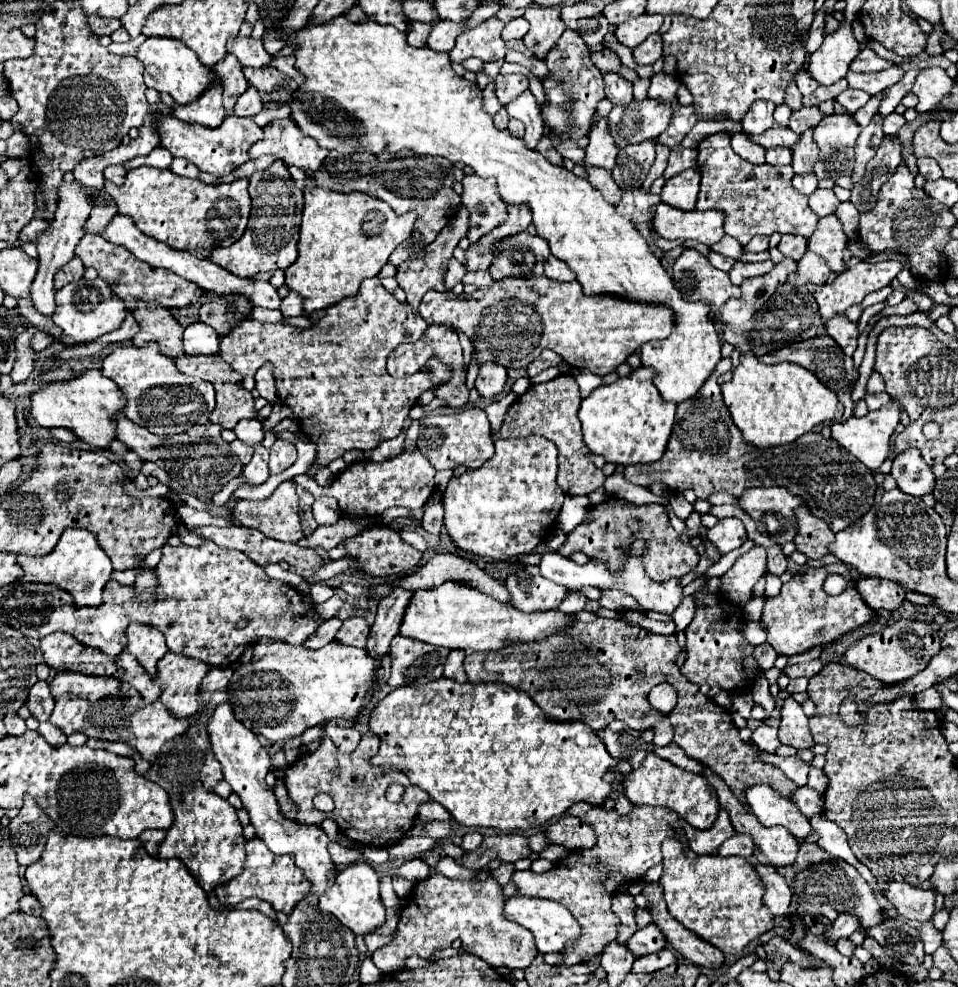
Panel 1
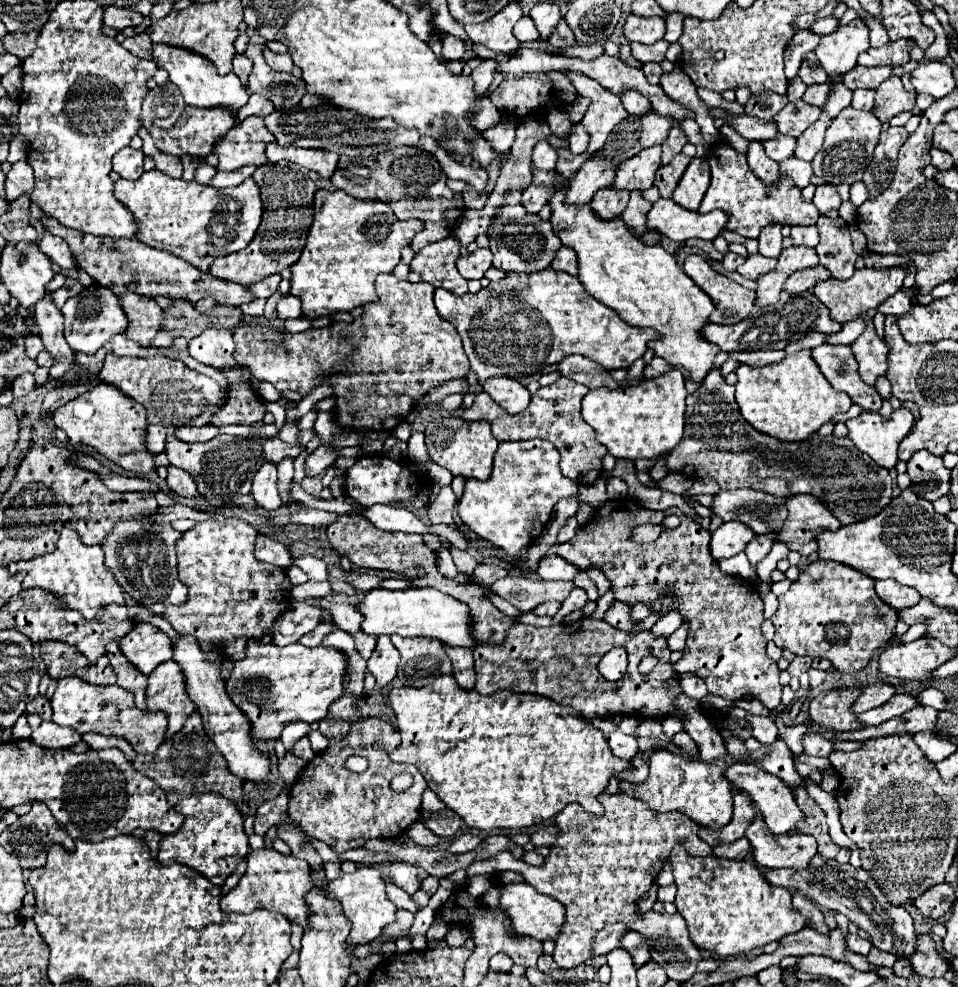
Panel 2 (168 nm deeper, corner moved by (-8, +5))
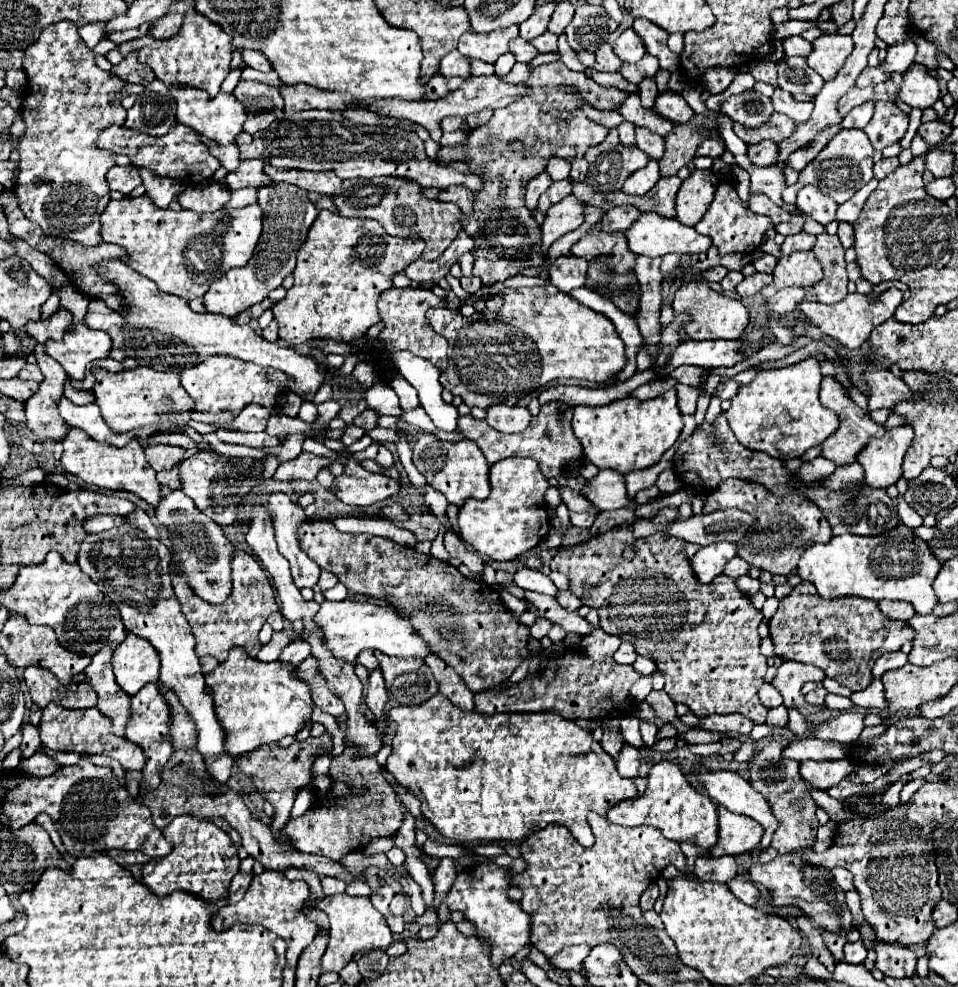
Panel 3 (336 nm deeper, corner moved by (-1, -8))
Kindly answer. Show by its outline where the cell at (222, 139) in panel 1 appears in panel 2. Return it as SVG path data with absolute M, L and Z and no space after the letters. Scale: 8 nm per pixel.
M248 116L240 120L234 128L228 130L216 144L212 154L218 158L218 170L236 170L246 164L266 164L264 148L266 142L272 142L274 136L264 126L262 118Z

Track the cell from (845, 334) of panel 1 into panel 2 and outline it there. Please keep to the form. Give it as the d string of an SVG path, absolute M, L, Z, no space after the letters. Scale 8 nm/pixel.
M866 320L866 328L864 332L852 342L852 352L860 364L858 372L862 376L862 380L866 384L876 382L878 376L886 374L886 354L888 354L888 346L884 344L884 340L880 340L874 332L872 320Z

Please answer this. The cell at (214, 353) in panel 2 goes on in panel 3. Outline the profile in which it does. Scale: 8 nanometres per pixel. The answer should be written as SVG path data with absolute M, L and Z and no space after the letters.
M207 357L203 363L195 367L187 367L181 373L181 385L191 395L191 399L195 399L193 411L199 411L199 413L229 411L233 415L239 415L243 407L255 403L269 409L271 415L275 415L273 409L277 405L277 397L285 393L285 389L279 383L269 379L263 367L247 361L237 361L233 357Z

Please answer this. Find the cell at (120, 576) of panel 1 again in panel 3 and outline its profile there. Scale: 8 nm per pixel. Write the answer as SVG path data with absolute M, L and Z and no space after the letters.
M104 645L99 653L93 655L85 669L85 677L89 687L97 693L97 709L113 723L111 733L121 737L125 733L125 721L129 721L131 697L115 683L111 663L113 651L109 645Z

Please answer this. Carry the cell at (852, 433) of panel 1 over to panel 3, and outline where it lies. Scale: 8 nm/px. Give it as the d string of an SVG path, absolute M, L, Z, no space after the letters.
M911 427L887 429L883 439L873 439L857 455L857 463L865 469L865 483L873 489L887 489L901 477L903 455L913 441Z

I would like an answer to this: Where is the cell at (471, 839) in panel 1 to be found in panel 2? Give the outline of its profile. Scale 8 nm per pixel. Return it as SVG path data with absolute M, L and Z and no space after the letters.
M462 834L462 836L458 836L458 838L454 838L452 840L452 844L450 844L450 852L454 852L454 854L460 854L460 852L470 852L470 850L474 850L478 844L480 844L482 840L478 838L478 836L474 836L474 834Z

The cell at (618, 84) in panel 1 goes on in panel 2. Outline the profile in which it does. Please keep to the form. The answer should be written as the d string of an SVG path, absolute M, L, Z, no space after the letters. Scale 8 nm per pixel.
M624 90L624 92L620 94L620 100L622 100L622 106L624 106L630 114L644 114L644 112L648 112L648 108L650 108L648 98L640 96L640 92L636 92L636 90Z

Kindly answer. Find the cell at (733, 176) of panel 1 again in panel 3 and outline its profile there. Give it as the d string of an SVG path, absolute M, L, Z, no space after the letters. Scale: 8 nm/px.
M721 181L711 207L707 209L705 217L695 225L695 231L711 237L713 245L719 249L719 255L727 255L727 253L749 255L761 245L761 239L769 227L771 227L771 221L767 217L753 215L749 209L745 209L741 205L741 199L739 199L735 185L731 181Z

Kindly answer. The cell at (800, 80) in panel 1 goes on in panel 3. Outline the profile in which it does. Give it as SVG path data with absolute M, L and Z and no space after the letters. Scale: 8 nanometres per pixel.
M785 57L777 63L777 87L789 91L791 95L817 95L823 83L825 81L807 65L805 57Z

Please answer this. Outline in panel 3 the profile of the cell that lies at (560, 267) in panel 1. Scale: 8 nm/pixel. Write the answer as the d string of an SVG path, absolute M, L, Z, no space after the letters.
M573 255L557 257L549 269L551 285L555 285L563 293L569 293L575 287L583 287L587 267L589 267L589 263L585 263L585 259L581 259L581 257L573 257Z

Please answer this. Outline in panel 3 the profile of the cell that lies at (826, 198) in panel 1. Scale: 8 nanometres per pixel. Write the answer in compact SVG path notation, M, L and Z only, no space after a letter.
M803 187L797 193L797 203L795 203L803 213L811 215L815 221L819 221L821 225L827 225L831 221L835 221L835 211L837 211L837 203L831 197L825 197L817 187Z

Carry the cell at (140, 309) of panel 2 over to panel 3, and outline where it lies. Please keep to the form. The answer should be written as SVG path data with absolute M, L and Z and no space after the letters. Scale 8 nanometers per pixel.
M91 299L89 301L89 311L85 315L85 325L89 329L101 329L101 331L109 333L111 339L113 339L111 359L115 359L115 361L123 361L125 359L123 337L121 337L123 317L117 311L109 309L101 299Z

